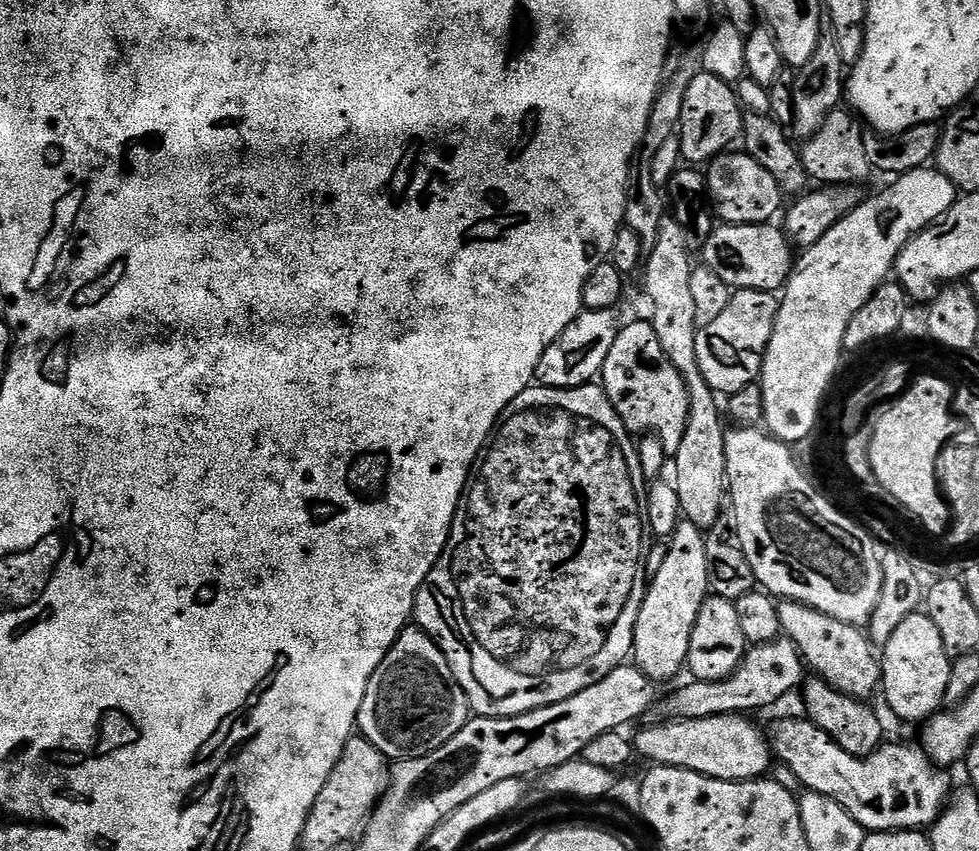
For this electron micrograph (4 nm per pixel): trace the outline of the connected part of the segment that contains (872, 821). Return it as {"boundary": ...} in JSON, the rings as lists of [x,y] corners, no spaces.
{"boundary":[[[792,716],[767,725],[766,735],[772,746],[773,757],[794,770],[799,782],[807,791],[834,798],[834,802],[838,802],[838,806],[842,806],[842,810],[846,810],[846,814],[850,814],[850,818],[854,818],[854,822],[861,824],[869,833],[927,829],[935,824],[954,792],[951,778],[944,773],[947,771],[933,764],[931,758],[924,753],[924,749],[915,743],[912,745],[885,742],[874,754],[866,758],[855,756],[842,750],[842,746],[838,746],[838,742],[834,742],[834,738],[830,738],[830,734],[826,734],[826,730],[819,728],[813,720],[795,720]]]}

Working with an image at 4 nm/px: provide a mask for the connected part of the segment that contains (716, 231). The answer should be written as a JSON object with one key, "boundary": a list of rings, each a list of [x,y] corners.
{"boundary":[[[775,223],[724,224],[713,227],[702,245],[703,267],[714,270],[733,290],[749,288],[759,292],[779,293],[788,283],[794,267],[793,245]]]}

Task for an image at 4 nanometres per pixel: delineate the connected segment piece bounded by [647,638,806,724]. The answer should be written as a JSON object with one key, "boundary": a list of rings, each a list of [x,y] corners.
{"boundary":[[[777,638],[768,644],[749,647],[744,661],[736,667],[734,674],[724,680],[696,680],[680,688],[670,696],[657,699],[648,710],[647,719],[658,724],[673,720],[697,720],[722,714],[752,714],[755,708],[768,708],[776,704],[787,692],[801,687],[806,676],[806,665],[792,640]]]}

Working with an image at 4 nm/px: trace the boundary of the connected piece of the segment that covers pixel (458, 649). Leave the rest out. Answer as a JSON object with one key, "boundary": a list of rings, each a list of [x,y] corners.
{"boundary":[[[593,382],[583,384],[577,388],[546,388],[543,386],[529,386],[525,392],[518,394],[518,398],[514,398],[514,402],[510,402],[510,406],[506,406],[506,410],[497,420],[492,433],[488,435],[488,441],[484,444],[484,449],[476,455],[476,461],[472,464],[472,470],[468,473],[468,482],[464,486],[464,493],[460,496],[460,501],[456,507],[454,514],[454,522],[452,523],[452,532],[448,536],[446,546],[442,550],[442,554],[438,558],[438,562],[430,570],[430,574],[426,578],[426,582],[421,586],[420,591],[416,593],[416,607],[414,609],[414,620],[420,631],[428,635],[432,641],[442,650],[442,654],[446,658],[446,662],[450,666],[450,670],[454,674],[454,678],[458,682],[458,686],[462,686],[462,690],[468,699],[469,709],[477,717],[495,716],[521,716],[527,712],[533,712],[539,708],[545,708],[551,704],[562,702],[566,698],[570,698],[574,694],[578,694],[582,690],[586,690],[590,686],[594,686],[598,682],[602,682],[602,678],[606,678],[606,674],[610,674],[616,668],[621,667],[625,663],[624,659],[632,656],[632,643],[634,642],[634,630],[638,622],[638,614],[640,607],[644,601],[644,594],[648,590],[650,577],[648,575],[648,555],[652,553],[654,547],[654,537],[650,530],[650,518],[646,514],[646,506],[648,505],[648,484],[642,474],[642,462],[638,451],[637,441],[634,439],[633,433],[628,431],[628,427],[624,424],[624,417],[614,405],[613,397],[607,396],[603,387],[599,383]]]}

